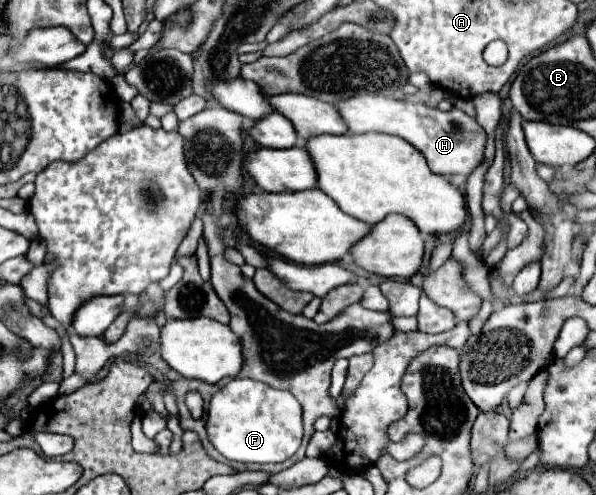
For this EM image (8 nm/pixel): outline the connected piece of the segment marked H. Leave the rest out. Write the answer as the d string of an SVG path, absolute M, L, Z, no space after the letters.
M361 94L337 104L341 118L345 120L351 134L363 132L385 132L407 140L411 146L421 150L425 160L429 162L431 172L435 174L463 174L469 176L481 162L483 150L487 142L485 130L475 122L475 118L465 112L453 108L449 112L441 112L437 108L429 108L425 104L417 104L411 100L395 100L375 94Z

